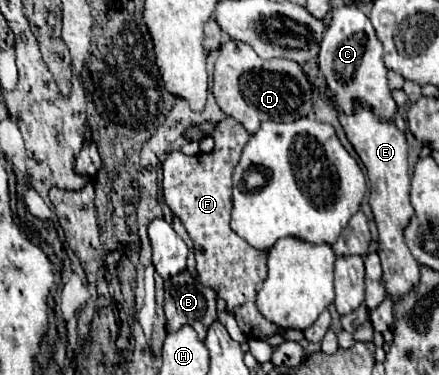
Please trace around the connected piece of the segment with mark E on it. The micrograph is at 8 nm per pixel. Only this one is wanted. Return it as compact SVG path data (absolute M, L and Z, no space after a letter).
M339 111L339 121L347 133L347 139L357 149L369 181L371 181L371 209L379 229L379 257L383 267L383 285L387 297L397 303L419 283L419 263L413 259L403 231L415 215L409 203L409 165L407 165L407 141L405 135L395 127L395 123L381 123L373 111L357 111L357 115L345 115Z

